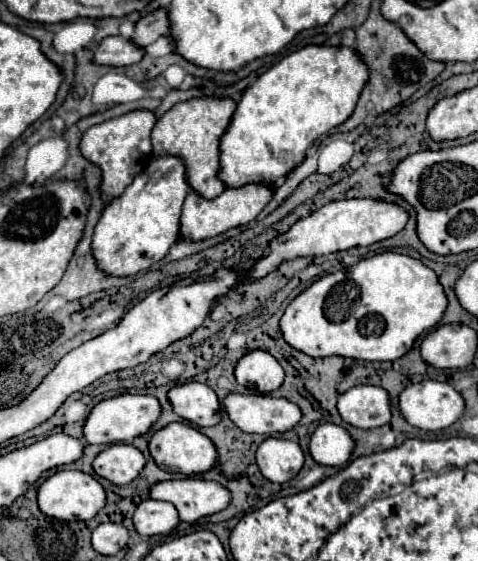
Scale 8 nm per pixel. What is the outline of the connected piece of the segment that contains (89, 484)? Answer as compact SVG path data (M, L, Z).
M60 470L38 488L40 512L58 520L90 520L106 504L104 488L90 474L80 470Z

